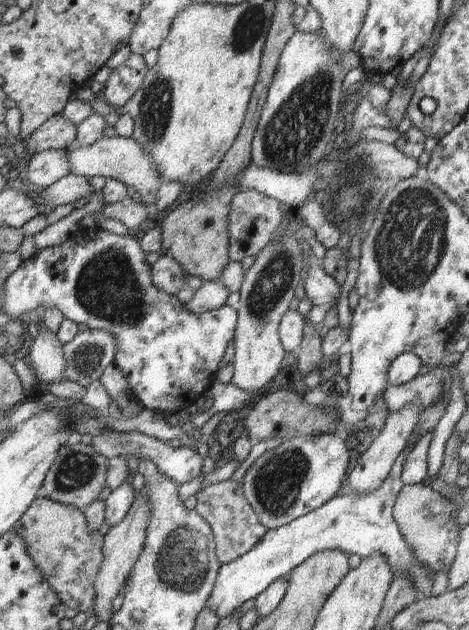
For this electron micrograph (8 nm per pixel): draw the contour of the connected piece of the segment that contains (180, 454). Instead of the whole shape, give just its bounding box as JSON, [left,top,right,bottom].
[91,430,204,486]

